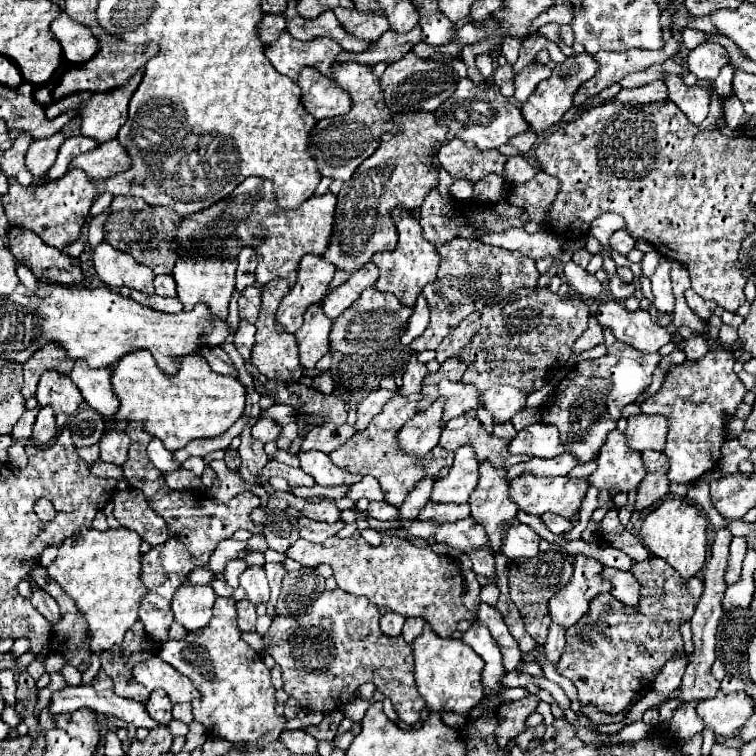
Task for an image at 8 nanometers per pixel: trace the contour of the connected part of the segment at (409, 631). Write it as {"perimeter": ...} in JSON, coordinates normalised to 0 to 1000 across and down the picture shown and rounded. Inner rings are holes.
{"perimeter":[[[541,816],[538,821],[536,821],[536,827],[533,827],[533,845],[538,848],[538,851],[546,851],[546,845],[552,843],[552,840],[557,840],[557,835],[560,835],[560,827],[562,827],[562,821],[557,821],[557,816]]]}

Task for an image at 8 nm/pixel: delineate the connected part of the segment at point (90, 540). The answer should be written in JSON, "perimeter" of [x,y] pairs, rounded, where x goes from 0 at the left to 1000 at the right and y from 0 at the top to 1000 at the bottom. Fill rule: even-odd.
{"perimeter":[[[107,697],[97,710],[83,716],[75,739],[62,750],[65,763],[70,763],[107,806],[118,827],[123,864],[142,861],[160,851],[163,840],[184,819],[184,800],[197,784],[187,771],[184,721],[187,710],[168,697],[142,700],[136,705]]]}

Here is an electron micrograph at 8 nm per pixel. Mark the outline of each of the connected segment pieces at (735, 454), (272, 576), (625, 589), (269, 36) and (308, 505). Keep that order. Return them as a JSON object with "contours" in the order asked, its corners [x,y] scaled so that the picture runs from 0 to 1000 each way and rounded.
{"contours":[[[[975,578],[960,581],[954,593],[954,627],[975,626],[978,623],[976,614],[979,607],[987,607],[992,602],[992,597],[980,590]]],[[[351,745],[351,755],[353,755],[356,774],[358,774],[358,792],[356,792],[356,798],[364,803],[366,790],[369,790],[369,782],[372,782],[372,769],[374,769],[377,753],[369,745]]],[[[800,750],[800,766],[811,771],[808,787],[813,792],[819,792],[824,800],[832,800],[832,803],[845,800],[845,779],[848,779],[848,774],[843,771],[843,766],[840,766],[840,761],[835,755]]],[[[369,17],[369,20],[351,20],[348,28],[345,28],[345,54],[351,60],[364,57],[374,38],[377,38],[377,20],[374,17]]],[[[385,657],[385,668],[396,673],[403,684],[411,684],[417,689],[430,689],[430,692],[443,692],[448,689],[448,673],[440,660],[425,660],[425,663],[409,663],[409,660],[396,660]]]]}

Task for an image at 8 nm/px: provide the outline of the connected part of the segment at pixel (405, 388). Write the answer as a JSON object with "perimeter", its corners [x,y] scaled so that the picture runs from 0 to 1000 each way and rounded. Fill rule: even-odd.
{"perimeter":[[[552,467],[544,470],[538,480],[538,491],[533,493],[533,509],[530,509],[530,522],[536,520],[554,520],[557,517],[557,504],[565,496],[565,483],[552,475]]]}

